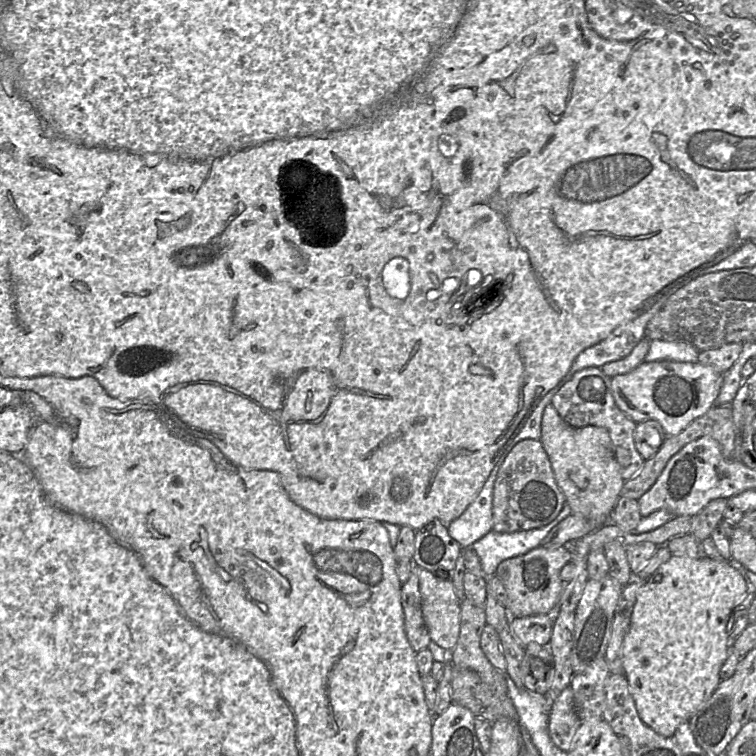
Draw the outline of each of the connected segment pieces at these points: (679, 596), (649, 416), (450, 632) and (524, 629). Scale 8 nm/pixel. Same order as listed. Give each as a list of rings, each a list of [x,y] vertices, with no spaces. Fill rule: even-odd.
[[[672,555],[671,558],[659,566],[659,568],[645,581],[640,589],[633,612],[631,623],[622,645],[622,662],[624,675],[629,683],[630,693],[635,701],[635,706],[641,720],[656,733],[664,737],[671,737],[677,728],[690,719],[710,699],[717,686],[721,682],[719,673],[728,655],[727,622],[733,610],[744,600],[750,590],[750,585],[745,576],[734,568],[729,560],[715,560],[709,557],[693,559],[685,556]]]
[[[663,360],[643,362],[626,374],[612,377],[611,390],[616,405],[631,420],[656,421],[667,436],[673,436],[715,405],[722,382],[723,374],[710,366]]]
[[[420,569],[419,571],[419,589],[421,594],[421,606],[423,618],[426,623],[429,635],[432,641],[443,648],[446,651],[452,651],[455,648],[459,633],[460,633],[460,600],[458,599],[455,591],[454,585],[451,580],[451,575],[449,579],[440,579],[435,576],[433,572],[426,569]]]
[[[552,613],[510,618],[510,628],[524,647],[531,642],[548,646],[553,626]]]

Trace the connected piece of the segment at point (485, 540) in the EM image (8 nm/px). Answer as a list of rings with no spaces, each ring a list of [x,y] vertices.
[[[566,502],[559,515],[541,528],[512,533],[500,533],[494,529],[489,531],[471,546],[480,558],[483,576],[495,575],[502,561],[523,555],[540,546],[550,531],[572,513],[570,505]]]

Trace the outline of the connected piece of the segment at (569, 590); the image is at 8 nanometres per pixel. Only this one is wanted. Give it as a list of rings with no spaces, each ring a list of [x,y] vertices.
[[[569,541],[565,547],[573,554],[572,563],[575,565],[575,577],[564,586],[560,597],[559,610],[575,613],[583,590],[588,581],[587,557],[576,556],[576,546]]]

